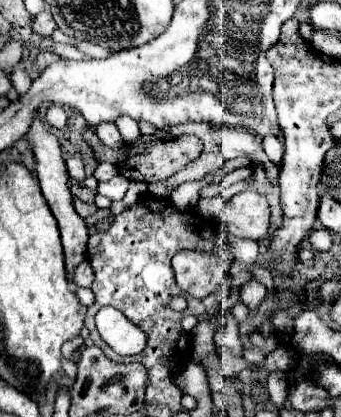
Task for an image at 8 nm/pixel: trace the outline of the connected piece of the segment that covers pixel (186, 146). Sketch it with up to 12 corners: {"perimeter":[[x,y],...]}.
{"perimeter":[[195,135],[151,139],[117,165],[129,181],[163,181],[195,161]]}

